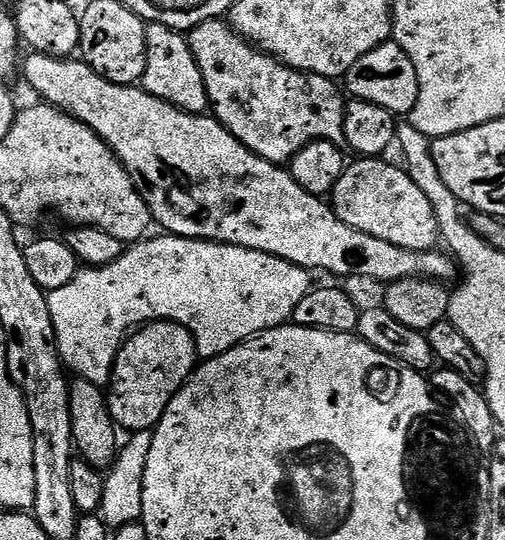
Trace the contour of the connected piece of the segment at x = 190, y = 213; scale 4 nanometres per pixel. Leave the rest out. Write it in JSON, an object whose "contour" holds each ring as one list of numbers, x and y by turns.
{"contour":[[31,51,22,62,21,77,31,84,33,92,43,96,40,98,46,104,71,114,81,124,90,127,115,152,115,158,123,164,133,179,135,189,145,199,154,224,158,228,160,225,163,228,160,230,168,234,194,241,216,241,222,245,256,249,308,271,320,269,335,277,364,277,367,281,382,283,410,277,424,277,427,281,440,283,456,280,454,256,435,249,405,251,405,247,393,247,393,243,385,243,385,239,377,239,349,227,324,198,314,197,305,191,305,187,298,185,283,165,274,165,249,151,249,147,241,144,214,116,186,113,149,95,141,87,113,83,97,75,97,71,89,68,82,59,50,57]]}

